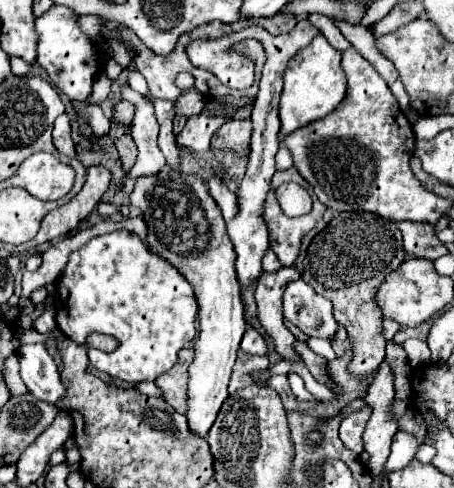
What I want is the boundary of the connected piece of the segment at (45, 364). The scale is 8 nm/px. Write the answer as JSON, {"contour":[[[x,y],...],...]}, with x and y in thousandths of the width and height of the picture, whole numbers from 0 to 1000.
{"contour":[[[99,705],[46,709],[37,734],[46,750],[46,775],[77,816],[126,828],[143,811],[126,746],[104,725]]]}

